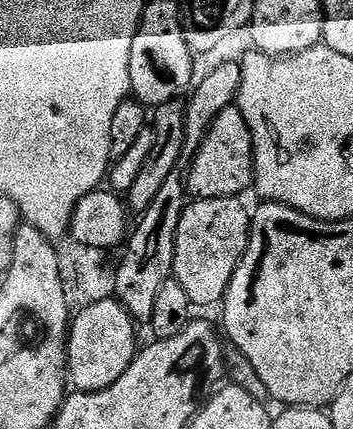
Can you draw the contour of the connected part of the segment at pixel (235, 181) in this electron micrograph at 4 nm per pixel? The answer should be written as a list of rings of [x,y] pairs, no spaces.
[[[232,105],[217,113],[201,145],[190,156],[189,163],[191,168],[185,174],[185,191],[192,200],[234,199],[242,196],[246,187],[252,186],[255,150],[247,132],[247,122],[243,120],[238,106]]]

